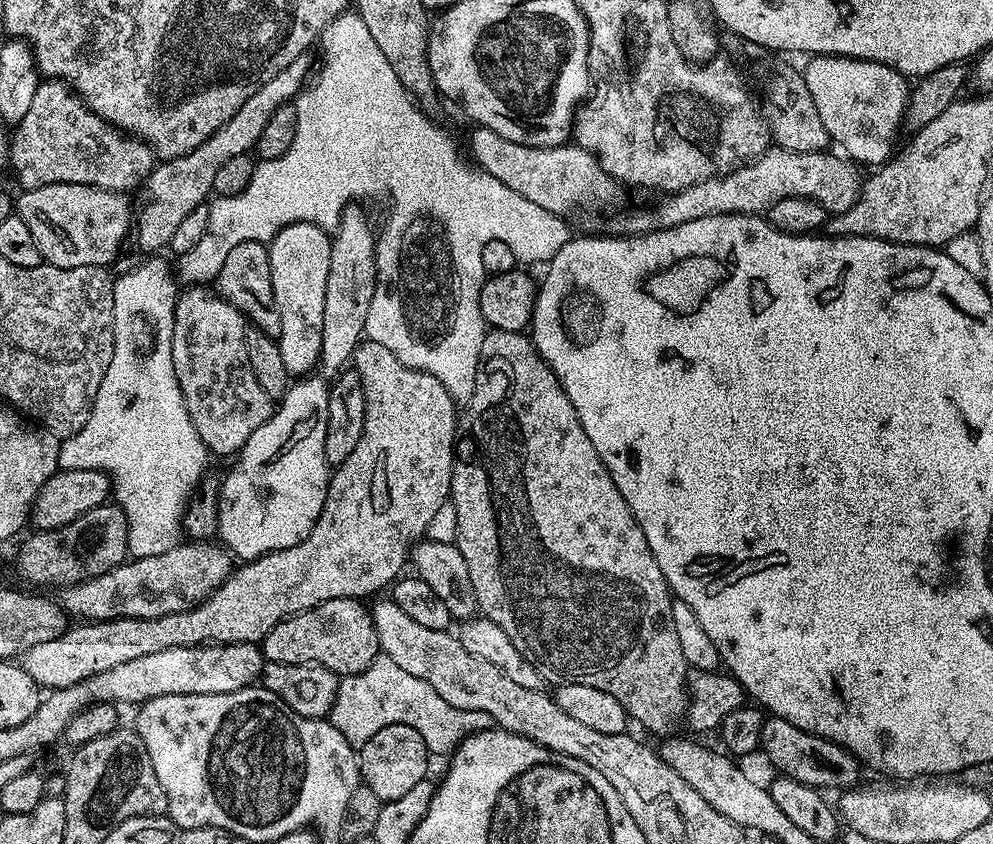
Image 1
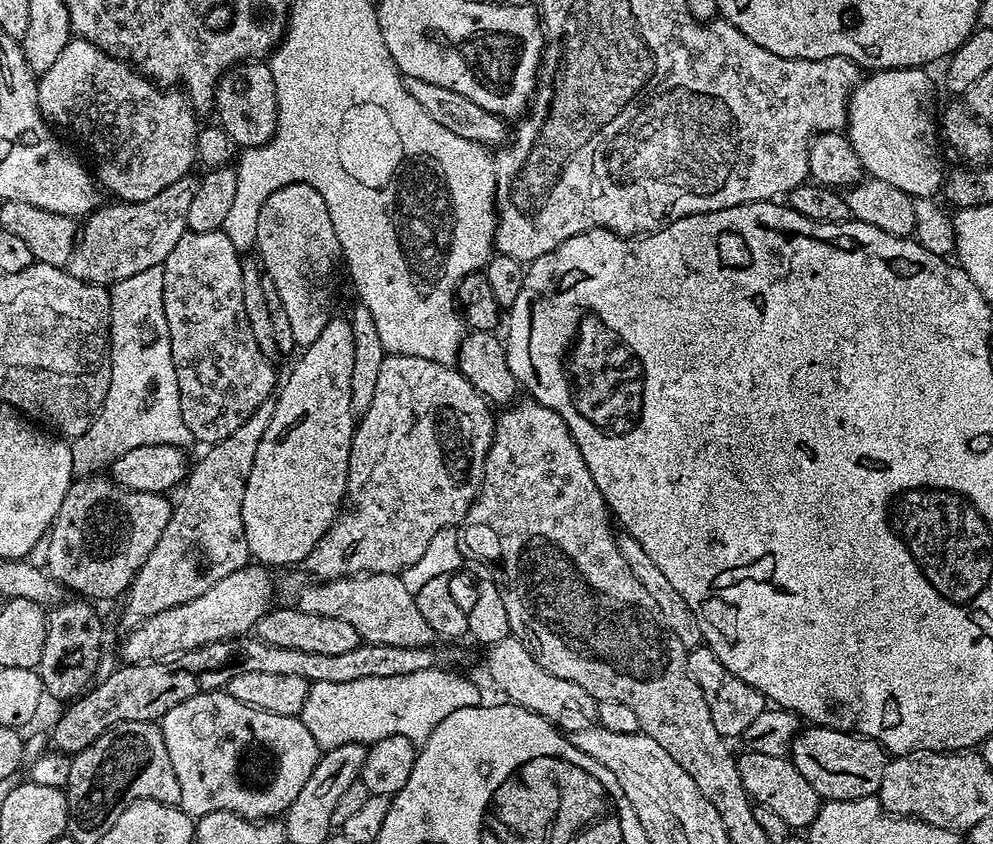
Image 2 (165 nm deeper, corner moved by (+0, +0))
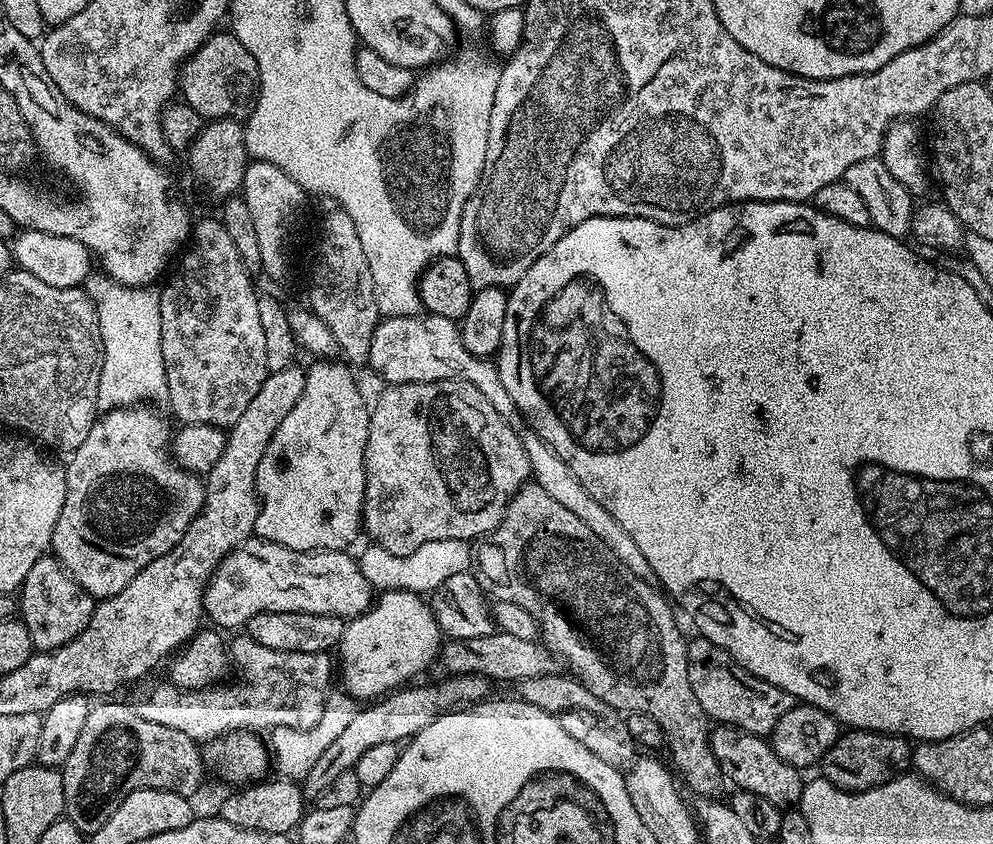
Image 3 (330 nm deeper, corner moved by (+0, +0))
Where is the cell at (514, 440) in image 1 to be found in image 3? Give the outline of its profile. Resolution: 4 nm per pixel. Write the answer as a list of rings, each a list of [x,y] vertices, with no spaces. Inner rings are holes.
[[[535,482],[517,490],[502,522],[480,546],[475,549],[474,564],[480,567],[480,587],[490,590],[491,599],[520,606],[532,615],[539,625],[539,639],[573,668],[571,671],[594,698],[604,700],[617,713],[637,712],[654,718],[662,726],[667,751],[672,751],[670,764],[678,776],[680,771],[679,779],[684,779],[700,798],[719,797],[722,773],[712,749],[710,721],[690,686],[688,645],[672,617],[673,605],[655,587],[652,589],[649,581],[634,575],[578,514],[566,510]]]

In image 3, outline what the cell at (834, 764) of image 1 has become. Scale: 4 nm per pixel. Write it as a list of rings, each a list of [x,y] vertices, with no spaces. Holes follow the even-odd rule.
[[[848,730],[834,742],[834,746],[828,748],[822,761],[822,776],[835,788],[842,788],[846,792],[866,792],[869,788],[889,784],[897,776],[905,775],[912,762],[912,750],[913,745],[902,736]]]

